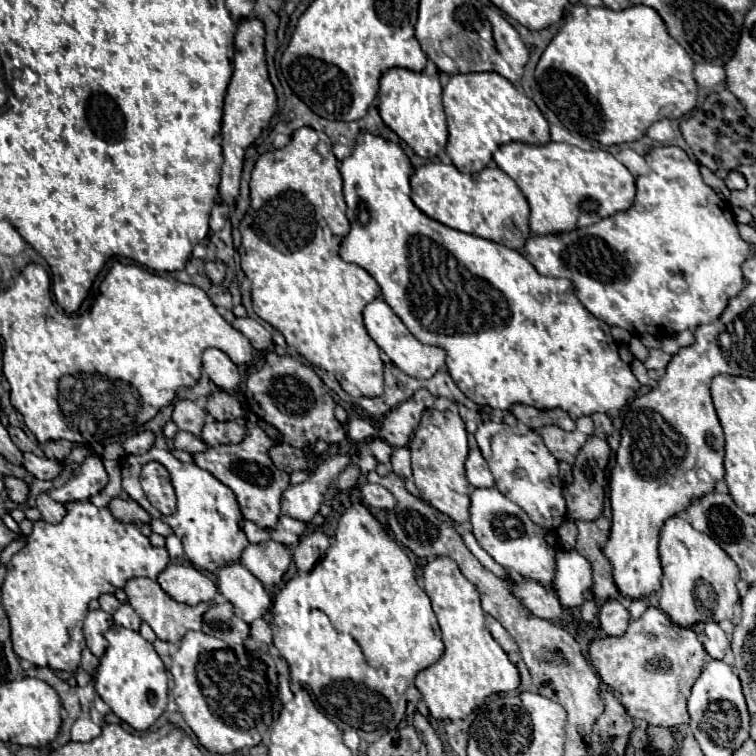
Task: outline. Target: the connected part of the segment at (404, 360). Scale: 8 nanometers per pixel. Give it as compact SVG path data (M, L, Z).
M376 298L374 302L370 302L364 308L364 324L366 330L370 334L370 338L378 344L378 348L382 352L386 352L390 356L390 360L408 376L414 378L432 378L442 366L444 366L444 350L438 346L430 346L430 344L422 344L420 340L416 340L410 330L402 324L402 320L392 312L392 308L384 302L384 298Z

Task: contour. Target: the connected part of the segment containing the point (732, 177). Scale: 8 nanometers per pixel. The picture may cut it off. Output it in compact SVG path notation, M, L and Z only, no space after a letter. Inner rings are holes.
M728 172L726 186L728 186L728 190L744 190L746 188L746 180L738 172Z

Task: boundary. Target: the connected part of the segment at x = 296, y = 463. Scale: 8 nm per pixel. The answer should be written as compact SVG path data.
M280 442L276 446L270 448L270 458L274 462L274 466L278 466L280 470L284 472L294 472L294 470L306 470L308 468L308 462L306 462L306 456L302 454L302 450L286 444L286 442Z

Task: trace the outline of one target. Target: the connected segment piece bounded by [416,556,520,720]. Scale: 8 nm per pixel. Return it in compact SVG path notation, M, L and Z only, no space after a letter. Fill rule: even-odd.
M438 556L430 560L424 566L422 578L424 590L440 624L446 650L438 662L418 672L416 688L422 692L432 718L460 720L466 718L476 706L480 706L490 694L518 688L520 674L518 668L508 660L508 654L484 626L484 610L480 606L478 590L472 582L466 580L452 558Z

